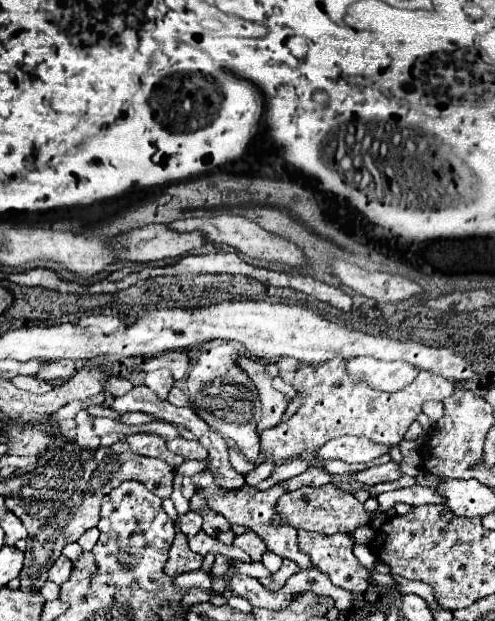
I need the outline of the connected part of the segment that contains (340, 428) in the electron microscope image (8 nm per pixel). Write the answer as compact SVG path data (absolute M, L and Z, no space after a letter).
M284 357L278 361L278 367L284 381L302 391L304 399L294 417L290 417L284 425L262 433L260 448L265 453L264 462L245 476L246 484L252 486L267 479L276 463L298 457L302 451L320 449L324 443L340 435L358 435L376 443L398 445L426 401L444 401L454 391L454 381L444 379L442 375L432 375L432 371L420 371L412 385L406 385L396 393L376 391L364 381L352 381L346 371L346 359L328 359L320 363L320 367L308 367L308 363Z

